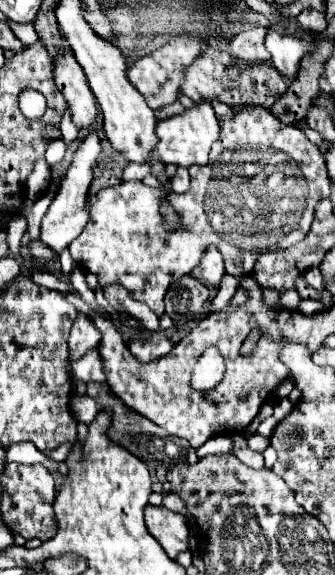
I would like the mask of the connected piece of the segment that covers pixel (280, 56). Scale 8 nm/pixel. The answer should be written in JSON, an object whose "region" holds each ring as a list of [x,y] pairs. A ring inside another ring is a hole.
{"region":[[[272,26],[266,28],[266,38],[264,38],[264,46],[272,56],[272,64],[274,68],[284,76],[284,78],[294,78],[298,72],[298,62],[300,58],[310,52],[316,44],[312,36],[286,36],[286,34],[278,34]]]}

